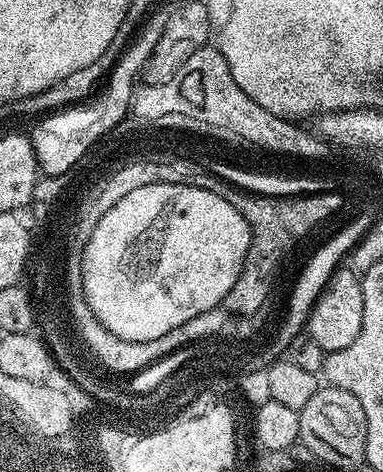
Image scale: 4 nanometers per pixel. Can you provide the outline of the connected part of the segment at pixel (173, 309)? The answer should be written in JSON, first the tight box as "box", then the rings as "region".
{"box":[82,184,251,342],"region":[[[187,184],[140,186],[132,190],[132,194],[120,198],[120,202],[116,202],[116,206],[112,206],[112,210],[105,212],[96,222],[86,248],[82,251],[82,295],[86,297],[86,304],[92,310],[92,314],[96,314],[103,326],[112,330],[112,334],[116,334],[116,338],[124,338],[128,342],[152,342],[152,338],[163,337],[168,331],[184,326],[189,319],[217,308],[225,301],[227,294],[236,285],[242,267],[245,266],[250,241],[251,231],[248,222],[241,216],[240,210],[232,206],[231,202],[224,202],[220,194]]]}

